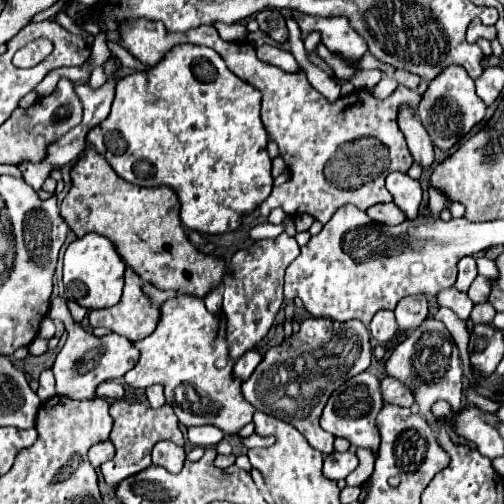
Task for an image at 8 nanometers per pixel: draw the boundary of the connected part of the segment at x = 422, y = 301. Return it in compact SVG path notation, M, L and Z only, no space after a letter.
M424 295L404 297L396 305L394 315L400 329L416 329L428 317L428 301Z

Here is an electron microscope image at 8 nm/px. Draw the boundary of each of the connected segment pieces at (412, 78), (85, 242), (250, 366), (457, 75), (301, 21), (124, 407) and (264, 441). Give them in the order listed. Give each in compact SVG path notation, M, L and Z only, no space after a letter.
M396 71L396 73L394 73L394 79L396 79L400 85L408 87L408 89L416 89L418 83L420 83L420 77L418 77L418 75L412 75L412 73L408 73L408 71Z
M88 233L82 239L76 239L68 245L64 253L64 287L66 299L76 301L84 309L106 309L120 301L122 285L124 285L124 261L116 253L114 245L98 235Z
M250 349L248 353L244 353L242 359L238 359L236 365L234 365L234 379L244 383L252 375L252 371L256 369L256 365L260 361L262 361L262 357L260 357L260 353L256 349Z
M446 67L446 71L438 73L430 83L426 93L422 95L422 101L418 105L418 119L428 131L434 145L448 151L460 135L466 135L478 121L482 121L486 113L486 107L482 99L478 99L474 81L468 77L468 73L462 67Z
M296 13L294 17L302 29L302 37L306 37L310 31L320 31L322 43L328 47L330 53L338 53L348 61L356 61L368 51L366 41L350 27L346 17L314 19L302 13Z
M126 399L114 401L110 405L110 415L114 419L114 427L110 433L110 441L116 447L116 455L112 461L106 461L100 471L106 479L108 485L116 487L120 481L124 481L126 477L150 467L150 451L154 447L154 443L158 441L174 441L176 445L184 446L184 435L180 431L178 419L172 411L170 405L162 405L160 409L152 409L148 405L140 405L140 403L130 403Z
M254 433L254 435L250 435L250 437L240 439L240 443L242 443L242 447L246 447L246 449L254 449L254 447L270 447L270 445L274 443L274 439L272 439L272 437L262 437Z

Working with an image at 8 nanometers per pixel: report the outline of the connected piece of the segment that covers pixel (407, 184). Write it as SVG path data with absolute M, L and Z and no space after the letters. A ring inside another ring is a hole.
M390 173L386 177L386 187L394 197L396 207L406 215L406 219L416 219L418 217L418 205L422 201L422 189L420 181L410 179L404 173Z

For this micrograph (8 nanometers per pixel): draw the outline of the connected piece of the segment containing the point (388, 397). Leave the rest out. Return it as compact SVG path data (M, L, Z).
M390 377L382 379L380 381L380 391L382 391L384 403L394 403L398 407L412 407L414 405L414 399L412 399L410 389L404 387L396 379L390 379Z

